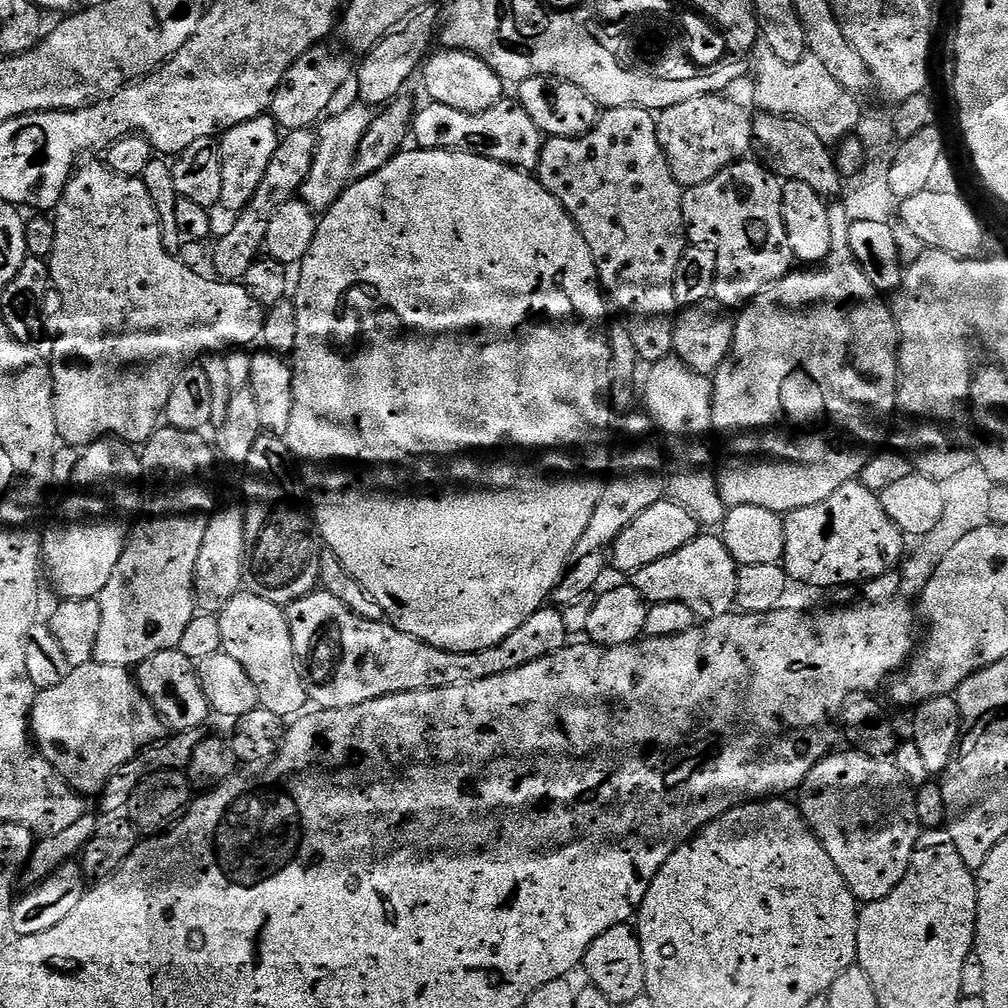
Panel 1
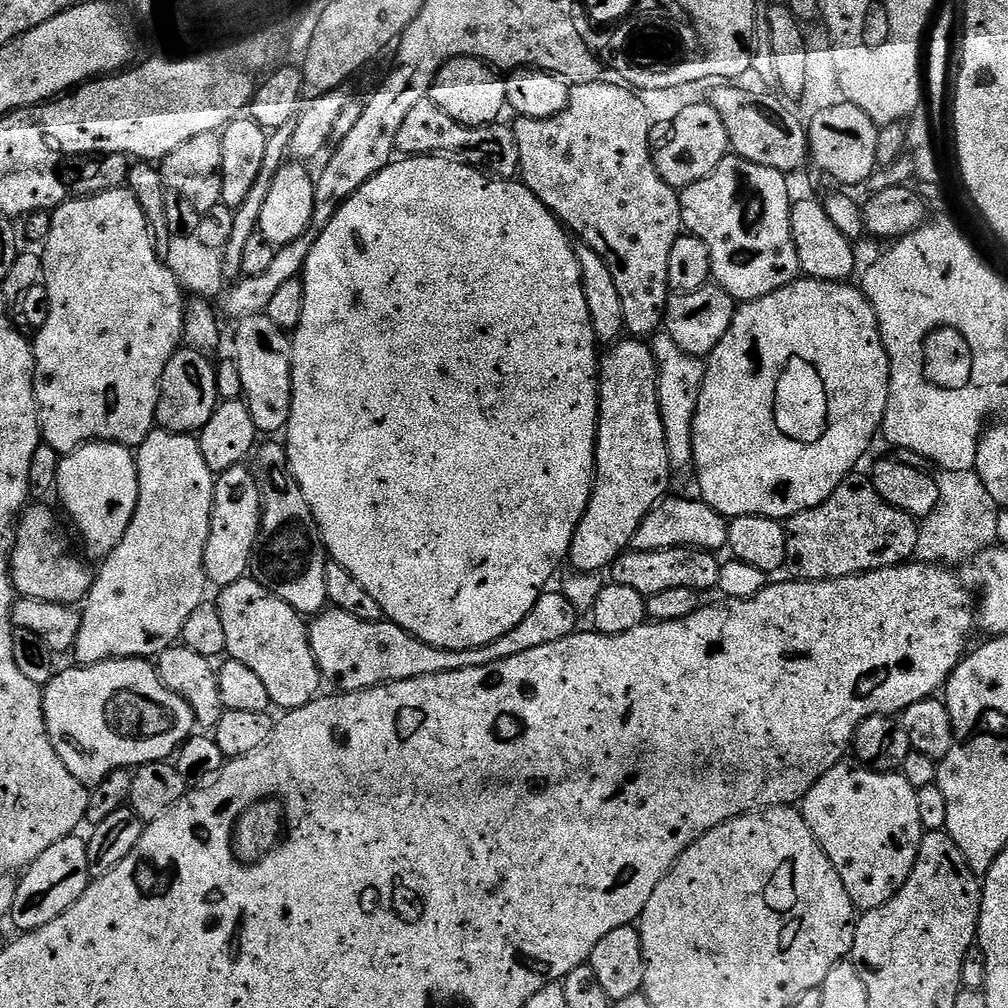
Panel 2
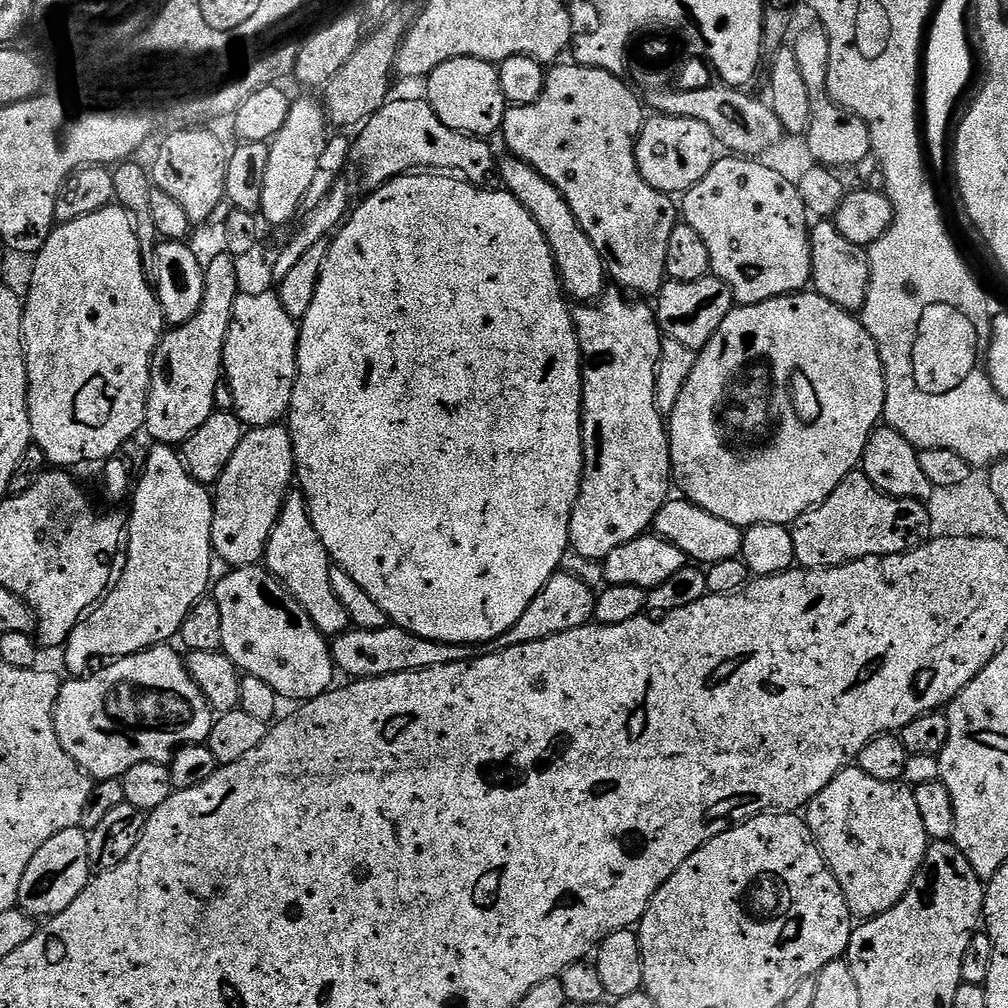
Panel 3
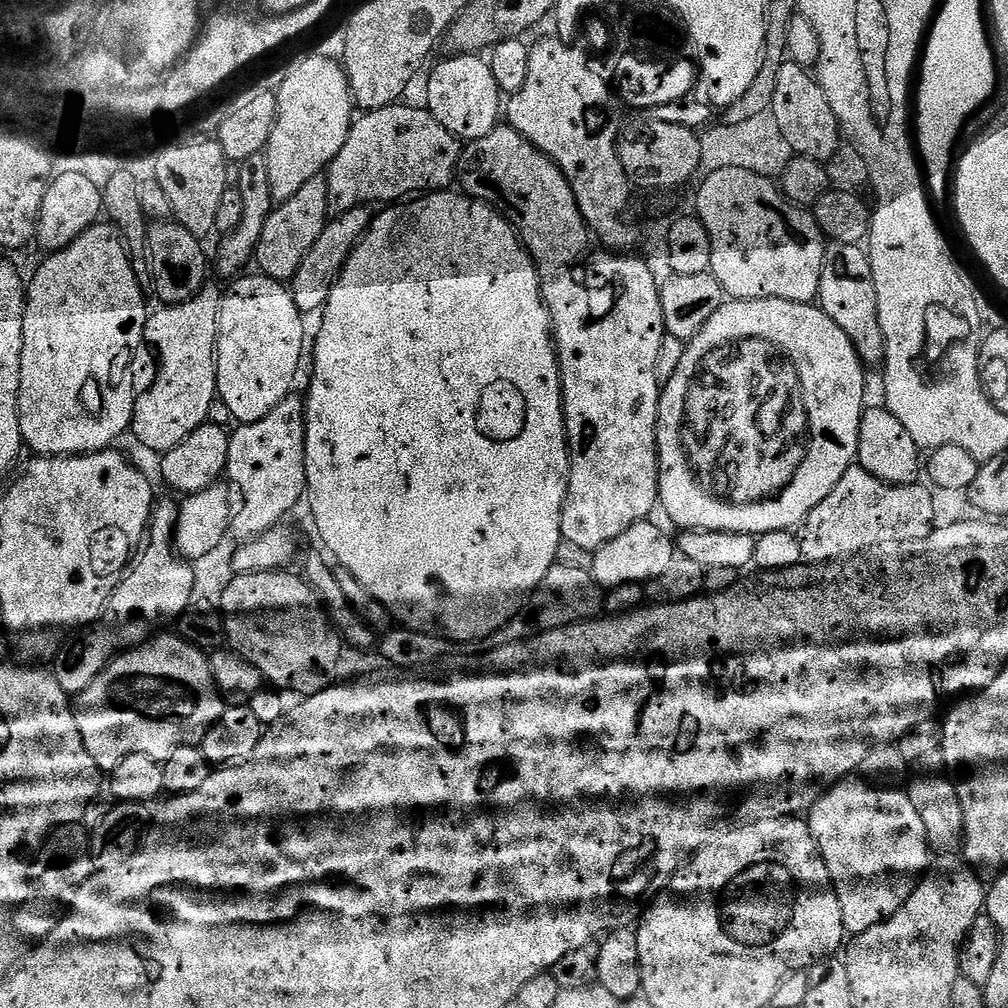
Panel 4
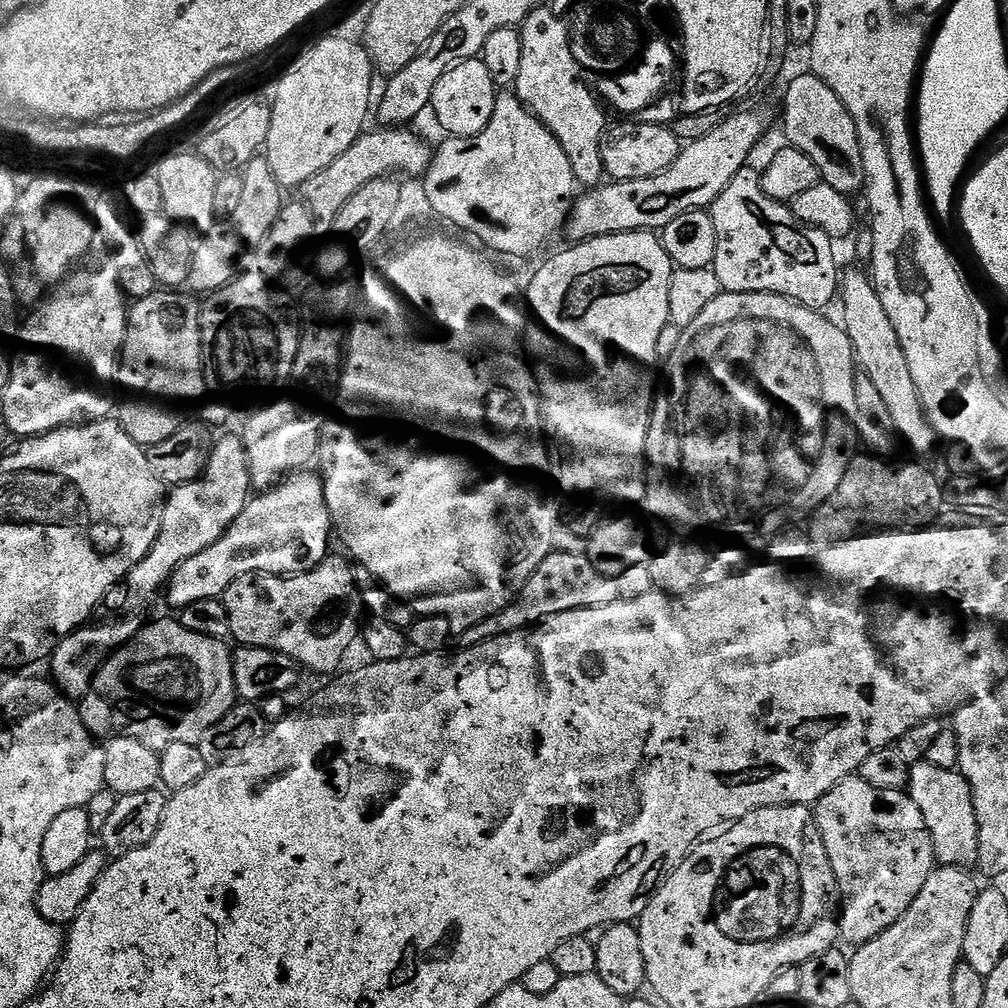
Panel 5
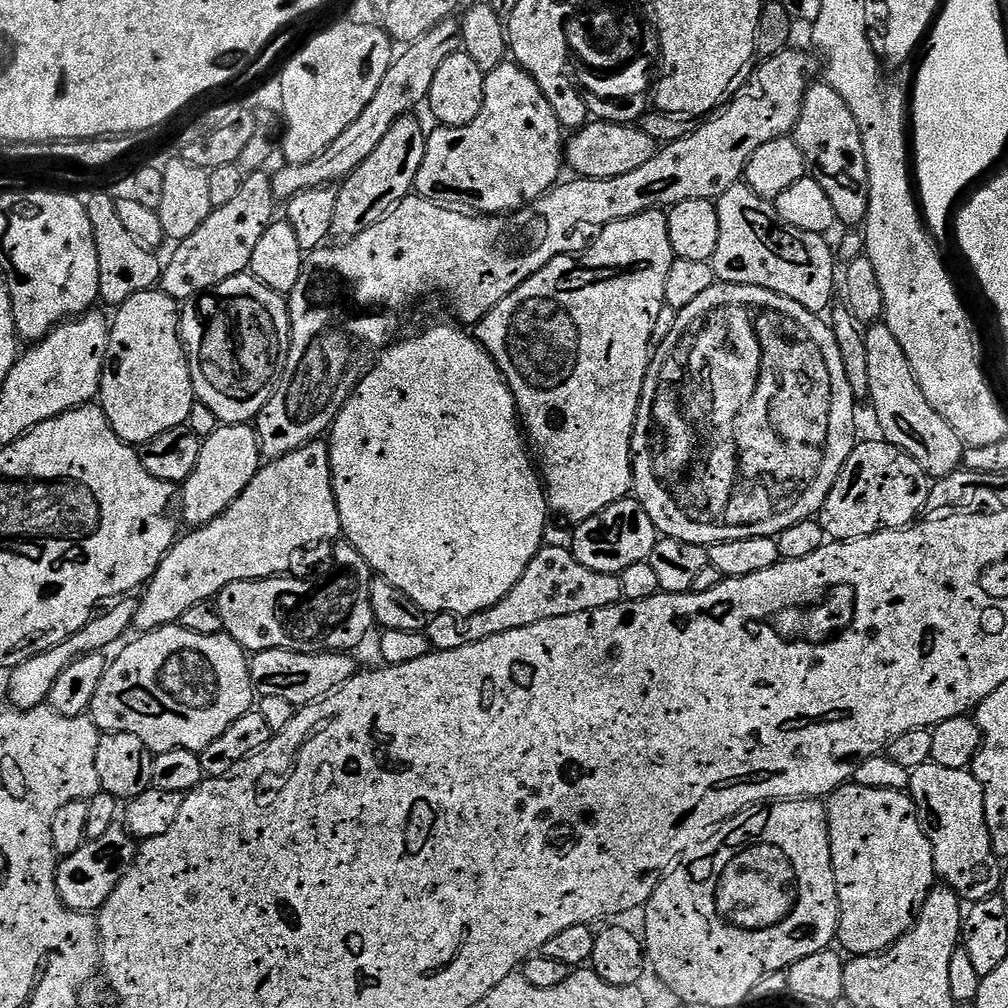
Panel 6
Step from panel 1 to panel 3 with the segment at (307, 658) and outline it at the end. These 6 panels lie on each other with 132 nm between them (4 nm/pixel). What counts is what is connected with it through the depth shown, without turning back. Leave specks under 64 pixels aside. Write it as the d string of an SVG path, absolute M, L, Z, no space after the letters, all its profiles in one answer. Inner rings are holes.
M560 570L551 576L538 590L534 602L526 606L526 614L514 622L506 634L494 638L485 644L443 644L426 638L418 638L406 630L389 626L382 630L362 630L356 628L343 632L331 641L332 662L337 669L340 668L348 678L368 680L372 676L389 676L399 672L413 672L430 666L442 666L454 662L466 662L474 658L486 658L490 654L500 652L503 648L518 646L526 642L538 642L542 638L550 638L554 634L562 634L566 630L580 628L583 624L593 623L596 615L596 592L578 577Z

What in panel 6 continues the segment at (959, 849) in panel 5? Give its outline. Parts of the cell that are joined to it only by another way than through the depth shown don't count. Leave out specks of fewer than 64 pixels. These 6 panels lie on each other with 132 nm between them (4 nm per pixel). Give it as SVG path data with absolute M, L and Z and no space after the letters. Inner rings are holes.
M931 762L911 769L911 774L910 795L932 843L937 877L964 902L997 895L1001 891L1002 860L994 850L992 835L986 826L984 791L976 775L968 768L950 770Z

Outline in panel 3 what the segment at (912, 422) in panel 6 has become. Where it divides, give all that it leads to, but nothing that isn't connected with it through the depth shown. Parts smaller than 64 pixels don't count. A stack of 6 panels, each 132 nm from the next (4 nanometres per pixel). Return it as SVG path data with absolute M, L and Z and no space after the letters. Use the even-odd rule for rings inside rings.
M828 218L813 223L808 237L812 247L811 283L815 291L819 292L822 298L830 298L834 306L845 308L853 314L859 313L864 307L870 286L870 262L867 251L850 242L850 238L842 238L835 223Z

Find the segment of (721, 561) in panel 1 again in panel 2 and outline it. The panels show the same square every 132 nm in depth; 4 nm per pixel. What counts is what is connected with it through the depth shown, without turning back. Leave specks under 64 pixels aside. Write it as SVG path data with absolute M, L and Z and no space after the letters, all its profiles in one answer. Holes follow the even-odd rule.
M667 548L665 552L637 552L629 550L613 562L610 569L611 583L618 586L630 586L630 590L638 590L638 594L650 597L662 594L662 590L670 590L670 586L686 586L697 590L716 588L721 561L715 560L708 550L695 548Z

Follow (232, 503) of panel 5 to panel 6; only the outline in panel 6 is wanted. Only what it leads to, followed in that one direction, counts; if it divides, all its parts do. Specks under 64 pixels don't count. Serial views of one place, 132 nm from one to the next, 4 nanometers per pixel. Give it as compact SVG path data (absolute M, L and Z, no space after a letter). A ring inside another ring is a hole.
M221 424L214 434L203 437L198 454L198 466L186 478L178 492L178 508L192 528L201 528L218 518L254 482L262 467L260 439L255 427L246 424ZM120 598L109 603L107 605L108 613L105 616L93 615L92 619L86 622L86 626L82 626L82 630L78 630L78 634L66 638L66 642L62 642L42 654L34 654L17 668L11 669L7 673L8 700L12 703L9 705L18 712L41 707L47 701L54 682L58 682L59 675L62 674L62 670L66 670L66 666L70 666L70 662L88 656L92 652L103 653L104 648L110 647L111 644L119 645L129 635L129 633L127 634L128 627L131 629L136 619L136 606L137 601L132 598Z

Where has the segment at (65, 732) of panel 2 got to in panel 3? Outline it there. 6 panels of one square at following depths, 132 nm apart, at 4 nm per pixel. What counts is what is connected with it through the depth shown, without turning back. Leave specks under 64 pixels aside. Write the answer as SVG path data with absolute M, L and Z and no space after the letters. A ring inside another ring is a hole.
M157 644L155 648L147 648L145 652L135 652L133 656L122 656L105 664L108 665L106 665L101 672L94 673L95 671L93 671L83 678L65 679L60 685L60 693L56 699L56 709L52 715L56 733L58 734L58 742L62 742L62 750L66 750L66 754L70 754L70 758L74 758L74 762L78 762L80 769L88 773L93 781L120 780L130 769L138 766L138 762L168 764L176 749L182 748L186 744L203 744L207 741L214 719L213 710L206 702L202 690L198 690L194 678L190 678L185 657L183 655L179 656L179 654L172 649L172 646L168 644Z

